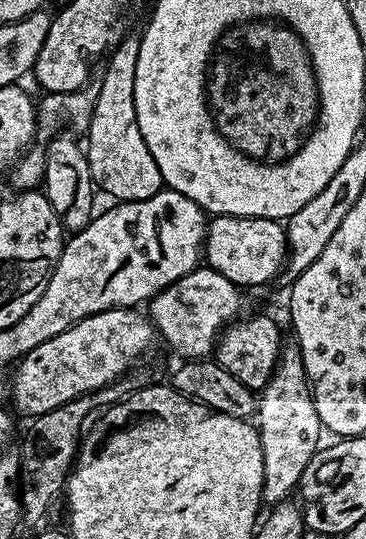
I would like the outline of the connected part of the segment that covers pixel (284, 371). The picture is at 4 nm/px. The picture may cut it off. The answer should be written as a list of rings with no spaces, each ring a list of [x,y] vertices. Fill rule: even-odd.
[[[282,348],[276,371],[260,390],[255,421],[263,447],[263,501],[266,506],[272,507],[296,490],[304,468],[323,441],[323,426],[315,411],[315,399],[309,390],[300,349]]]

